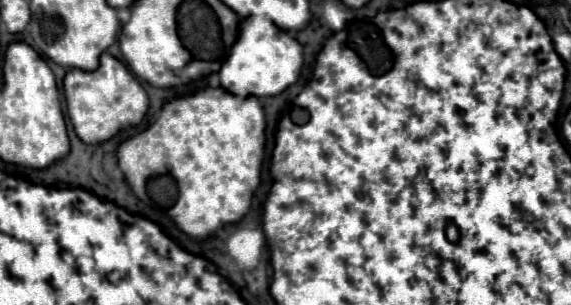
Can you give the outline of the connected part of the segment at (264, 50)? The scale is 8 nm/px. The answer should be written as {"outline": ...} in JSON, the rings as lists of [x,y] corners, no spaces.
{"outline":[[[261,16],[241,20],[241,38],[233,44],[225,66],[219,70],[219,80],[225,90],[235,96],[275,96],[297,82],[303,66],[301,44],[285,30]]]}

